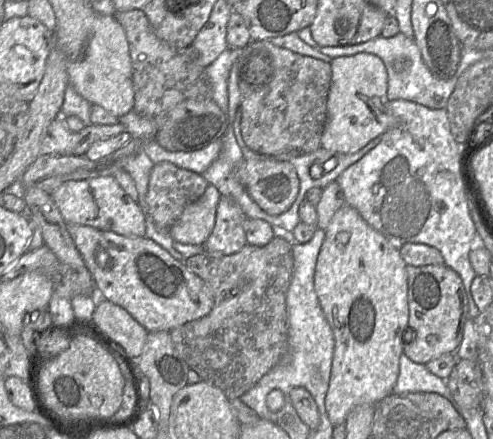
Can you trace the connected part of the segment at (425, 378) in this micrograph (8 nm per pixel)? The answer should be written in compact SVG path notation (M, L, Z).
M402 354L399 359L399 375L392 393L408 394L413 392L437 393L452 402L446 380L432 374L425 365L415 363Z

